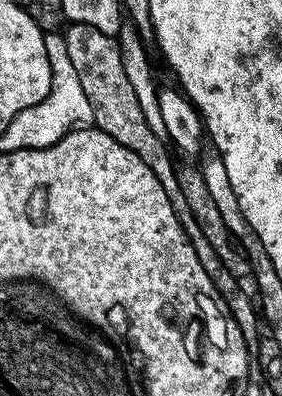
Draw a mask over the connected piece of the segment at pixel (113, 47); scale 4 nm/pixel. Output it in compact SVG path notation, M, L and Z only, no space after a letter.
M71 23L67 28L69 29L65 31L65 38L69 49L69 61L73 61L73 69L77 69L77 77L81 77L81 89L85 89L85 97L89 97L89 101L93 105L94 126L109 133L109 137L113 137L113 141L125 145L125 149L137 153L137 157L141 157L141 161L145 161L145 165L149 165L149 169L153 169L157 181L161 181L166 196L169 197L170 205L179 216L179 222L194 247L194 253L201 262L201 267L205 269L205 273L208 273L209 279L213 281L214 287L218 289L224 302L230 305L230 318L237 321L246 343L248 356L253 357L257 353L261 338L261 332L257 327L259 315L256 306L253 303L252 306L249 304L251 302L244 301L244 298L240 296L232 274L225 269L225 265L221 265L217 253L213 253L212 245L201 235L200 227L197 225L188 202L185 201L183 190L180 188L176 164L171 164L171 155L167 152L168 144L158 140L156 134L149 129L148 122L145 121L145 116L141 111L140 102L137 101L137 94L133 93L133 88L129 85L128 78L125 77L124 65L121 65L118 38L101 33L97 28L90 27L89 24Z

